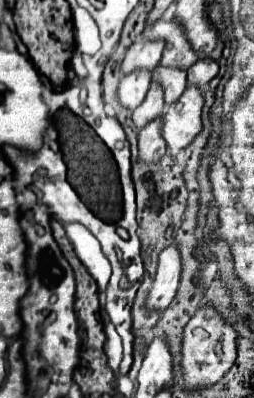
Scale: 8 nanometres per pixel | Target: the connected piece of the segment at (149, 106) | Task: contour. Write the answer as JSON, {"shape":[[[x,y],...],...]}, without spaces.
{"shape":[[[151,87],[145,101],[137,107],[137,111],[133,111],[133,123],[135,129],[141,131],[147,123],[159,119],[163,115],[163,99],[161,99],[161,87]]]}

